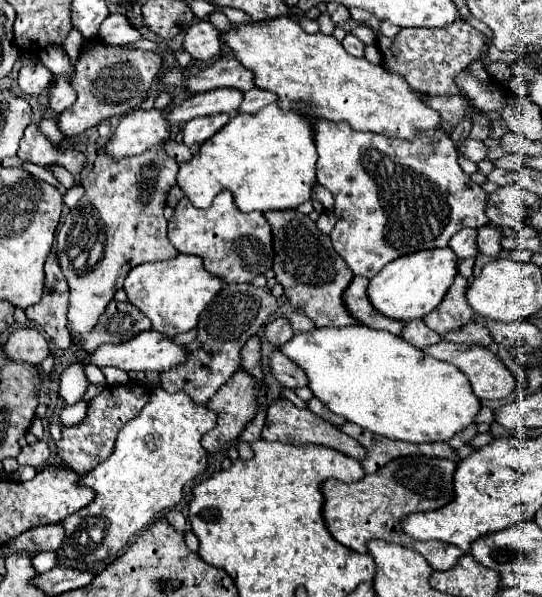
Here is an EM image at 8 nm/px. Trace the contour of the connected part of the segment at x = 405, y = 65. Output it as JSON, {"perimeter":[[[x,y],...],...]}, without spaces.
{"perimeter":[[[459,19],[457,23],[451,23],[449,27],[443,27],[443,29],[401,29],[393,39],[385,37],[379,29],[373,29],[373,31],[377,35],[379,51],[383,53],[383,67],[393,73],[405,75],[407,83],[411,83],[413,89],[427,93],[427,95],[459,95],[461,91],[457,89],[457,85],[453,81],[455,73],[465,69],[471,61],[475,61],[487,49],[487,35],[483,35],[481,31],[477,31],[463,19]]]}

